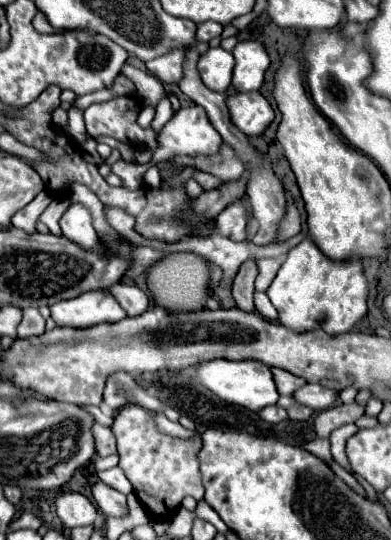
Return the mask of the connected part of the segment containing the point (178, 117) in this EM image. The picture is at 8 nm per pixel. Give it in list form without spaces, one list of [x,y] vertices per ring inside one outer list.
[[[197,104],[185,106],[173,114],[157,136],[157,150],[151,164],[173,160],[177,156],[217,154],[223,140],[211,126],[205,110]]]

